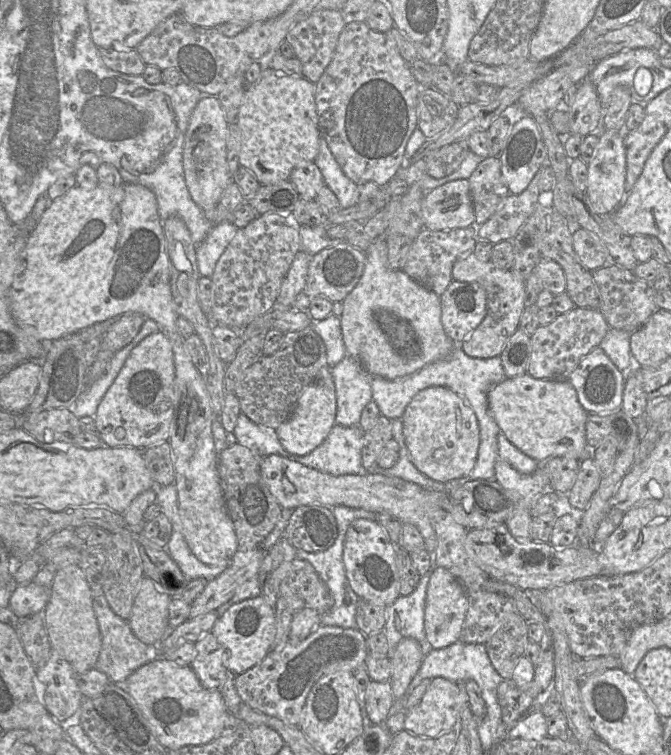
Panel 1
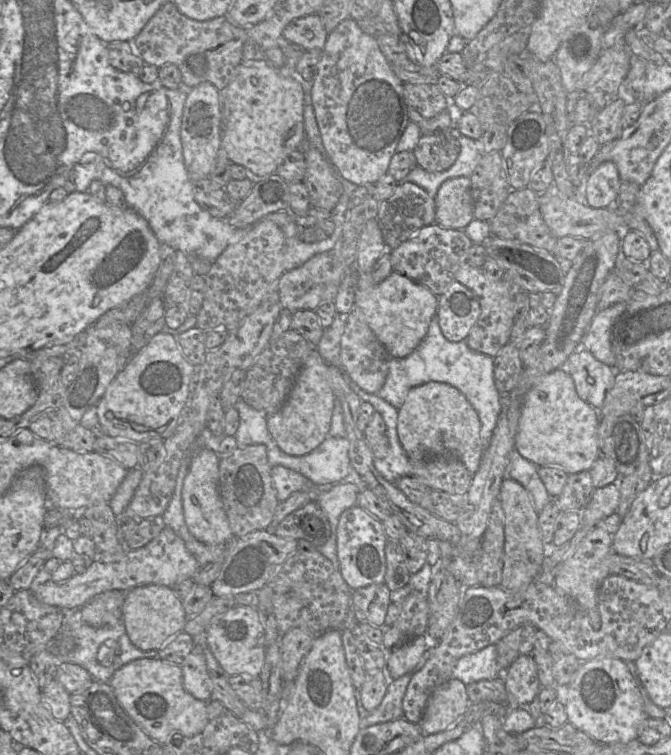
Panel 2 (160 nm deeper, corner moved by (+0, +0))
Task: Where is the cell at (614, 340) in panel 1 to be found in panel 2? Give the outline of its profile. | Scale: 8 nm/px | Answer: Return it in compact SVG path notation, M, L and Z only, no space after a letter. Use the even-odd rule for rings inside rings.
M617 303L607 309L598 310L581 341L582 348L612 368L615 365L615 356L611 347L611 328L614 321L625 309L626 303Z

